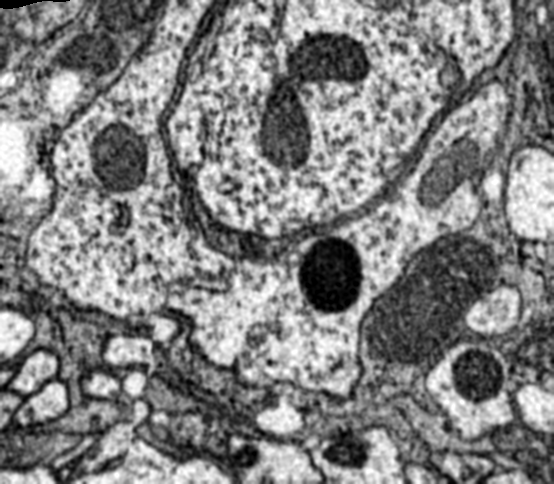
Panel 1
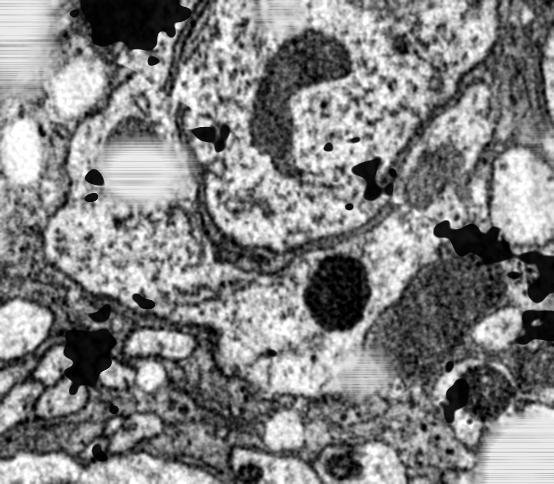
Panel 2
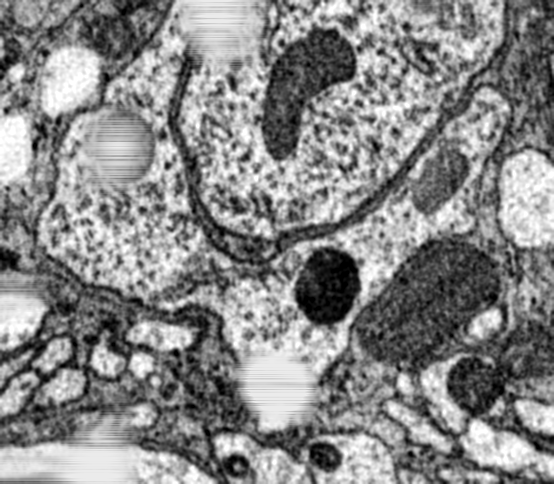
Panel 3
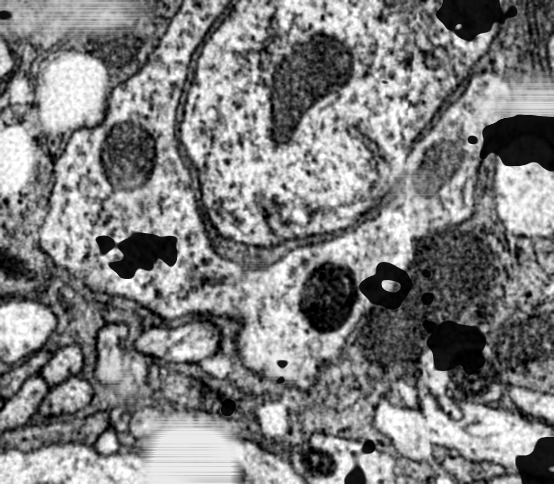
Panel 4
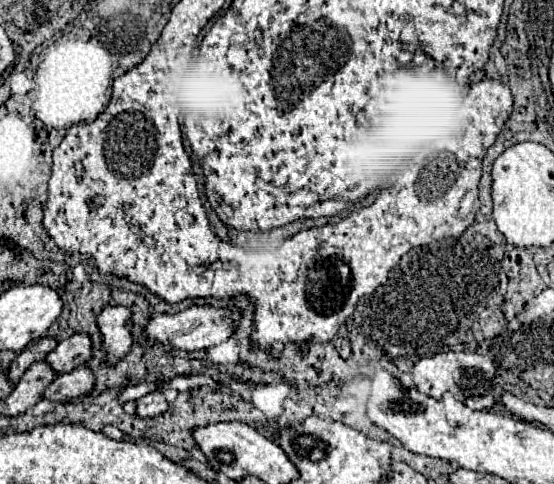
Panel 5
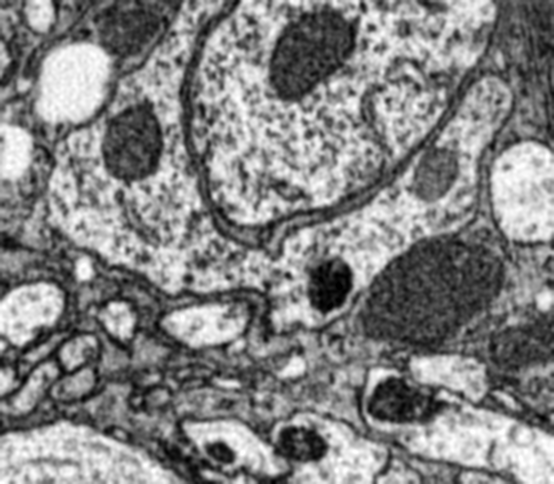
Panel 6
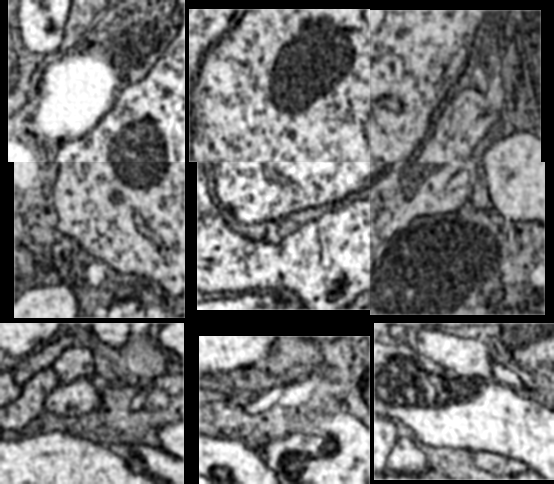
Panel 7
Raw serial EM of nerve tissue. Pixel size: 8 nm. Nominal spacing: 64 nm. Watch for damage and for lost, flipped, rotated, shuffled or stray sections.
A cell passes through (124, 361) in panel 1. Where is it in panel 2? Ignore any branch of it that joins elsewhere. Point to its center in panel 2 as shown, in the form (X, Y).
(171, 344)

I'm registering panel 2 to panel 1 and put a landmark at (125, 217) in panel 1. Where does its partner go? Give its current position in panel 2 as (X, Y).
(138, 212)

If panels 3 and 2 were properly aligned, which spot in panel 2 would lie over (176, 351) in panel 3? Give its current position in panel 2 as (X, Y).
(186, 357)

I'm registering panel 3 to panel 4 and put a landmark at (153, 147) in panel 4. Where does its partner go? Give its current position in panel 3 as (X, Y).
(152, 136)

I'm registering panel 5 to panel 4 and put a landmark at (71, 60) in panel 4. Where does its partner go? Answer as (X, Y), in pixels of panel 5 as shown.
(70, 49)

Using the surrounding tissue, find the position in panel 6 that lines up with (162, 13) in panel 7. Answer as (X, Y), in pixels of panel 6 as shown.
(161, 0)

